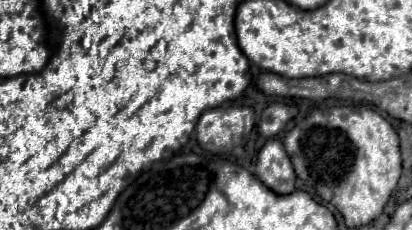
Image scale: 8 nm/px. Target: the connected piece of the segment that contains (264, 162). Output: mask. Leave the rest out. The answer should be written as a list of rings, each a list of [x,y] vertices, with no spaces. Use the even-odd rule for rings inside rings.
[[[276,139],[268,141],[266,147],[260,149],[254,173],[268,189],[272,189],[278,195],[290,195],[294,191],[296,175],[292,163],[282,143]]]

